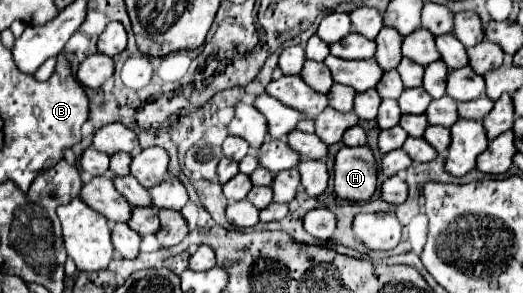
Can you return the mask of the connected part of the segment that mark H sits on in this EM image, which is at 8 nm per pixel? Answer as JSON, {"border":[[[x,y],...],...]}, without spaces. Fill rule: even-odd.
{"border":[[[342,147],[334,163],[334,191],[340,199],[366,201],[376,191],[376,159],[370,147]]]}

